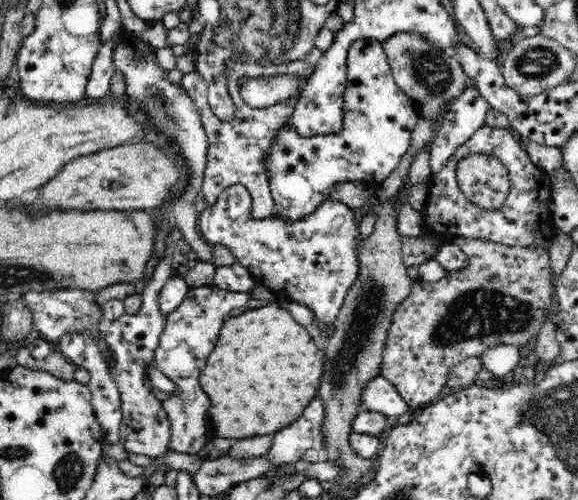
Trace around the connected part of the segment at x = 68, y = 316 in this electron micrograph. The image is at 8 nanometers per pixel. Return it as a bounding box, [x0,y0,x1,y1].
[22,287,114,366]

